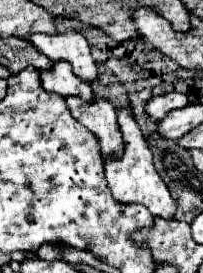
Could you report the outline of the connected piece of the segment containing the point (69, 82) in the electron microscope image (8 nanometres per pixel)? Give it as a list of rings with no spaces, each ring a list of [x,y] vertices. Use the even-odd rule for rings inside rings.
[[[56,62],[52,70],[42,70],[40,78],[42,78],[42,86],[46,92],[58,94],[62,98],[78,96],[82,100],[94,100],[94,92],[90,84],[78,80],[78,76],[70,72],[70,64],[66,62]]]

